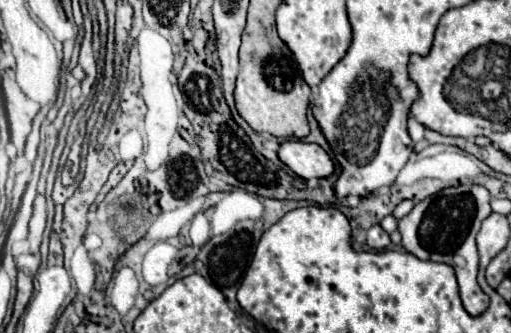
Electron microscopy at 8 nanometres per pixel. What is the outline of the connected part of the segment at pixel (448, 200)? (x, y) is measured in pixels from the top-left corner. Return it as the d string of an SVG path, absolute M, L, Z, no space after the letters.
M477 184L445 188L439 194L417 202L415 208L403 220L399 220L399 232L403 236L403 248L407 252L415 254L421 260L433 260L453 266L459 278L463 308L471 316L483 314L489 306L489 296L483 290L479 290L477 284L477 246L475 246L479 222L491 214L489 200L491 200L489 192Z

